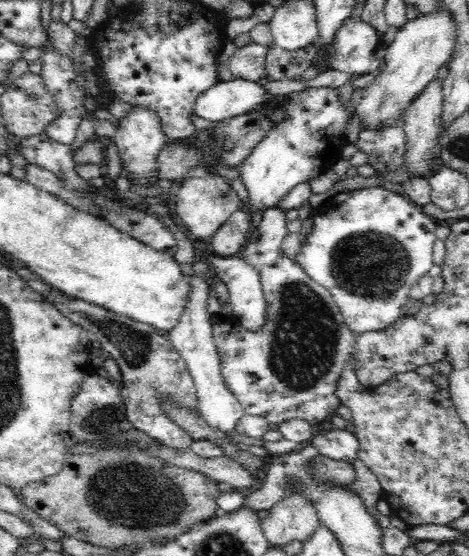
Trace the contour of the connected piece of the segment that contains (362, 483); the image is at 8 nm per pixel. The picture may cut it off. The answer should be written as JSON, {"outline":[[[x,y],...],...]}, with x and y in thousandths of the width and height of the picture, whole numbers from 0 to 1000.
{"outline":[[[763,826],[751,836],[759,851],[759,862],[753,869],[736,872],[733,878],[761,885],[774,896],[774,905],[783,910],[787,924],[804,935],[804,942],[817,951],[827,950],[834,944],[832,928],[814,926],[802,917],[808,894],[817,890],[808,862],[774,835],[774,829]]]}

